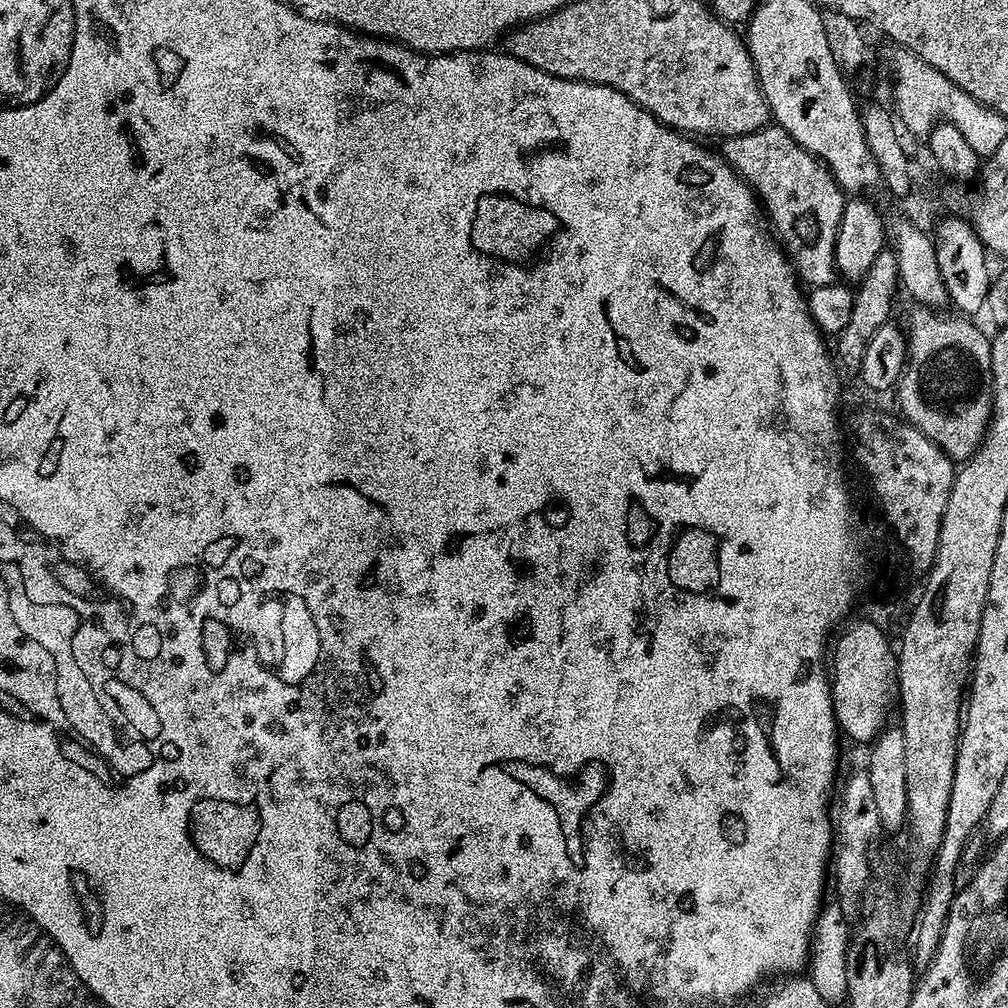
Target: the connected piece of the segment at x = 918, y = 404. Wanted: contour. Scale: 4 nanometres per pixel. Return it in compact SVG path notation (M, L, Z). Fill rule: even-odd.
M916 306L914 308L912 317L909 318L908 324L906 323L908 362L903 376L900 377L894 389L894 395L896 395L897 402L900 403L901 410L904 411L902 416L907 423L917 428L926 438L930 438L930 442L937 444L952 461L965 462L971 459L983 444L984 436L988 433L988 426L992 422L992 342L989 333L986 334L982 329L975 328L971 324L973 322L971 319L961 318L956 314L953 314L954 316L940 316L944 314L927 306Z

